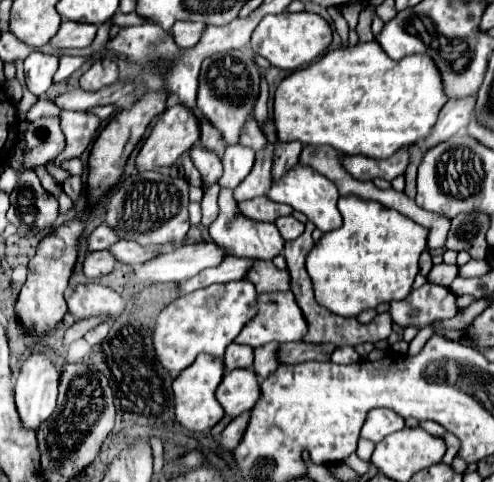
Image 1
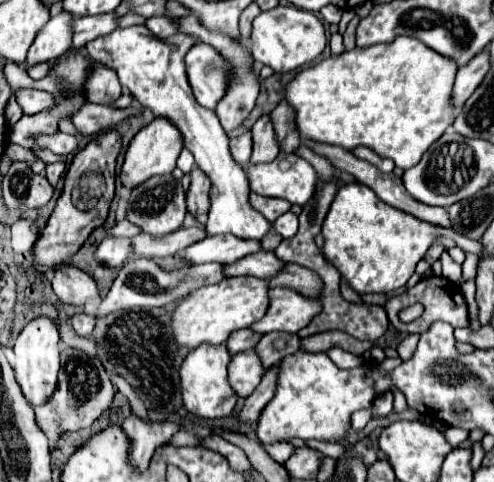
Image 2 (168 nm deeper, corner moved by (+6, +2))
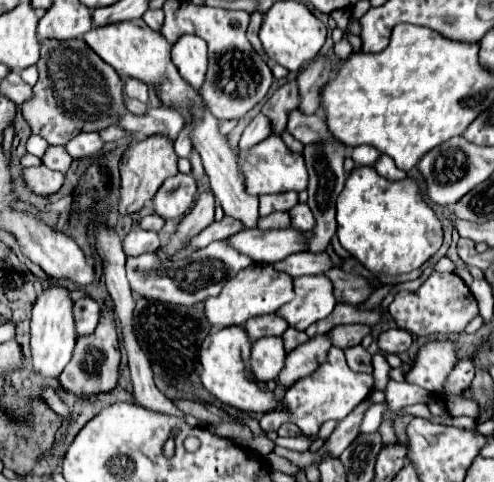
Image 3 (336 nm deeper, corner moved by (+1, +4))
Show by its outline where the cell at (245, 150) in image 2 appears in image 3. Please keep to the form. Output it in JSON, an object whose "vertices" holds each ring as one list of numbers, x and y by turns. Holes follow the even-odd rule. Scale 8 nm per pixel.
{"vertices":[[258,114,244,130,242,138,240,138,240,144,238,148,240,150,250,150,254,148,258,142,262,142,264,138,268,138,272,134,272,128,270,128,270,122,266,120,264,114]]}

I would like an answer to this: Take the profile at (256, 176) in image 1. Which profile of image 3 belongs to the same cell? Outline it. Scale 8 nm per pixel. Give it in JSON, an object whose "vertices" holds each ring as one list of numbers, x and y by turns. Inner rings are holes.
{"vertices":[[296,80,286,82,282,88,278,88,268,102,262,106,262,114,270,120,272,124,272,134,280,136,282,130,286,128,286,120,290,110,298,106,298,90,296,90]]}

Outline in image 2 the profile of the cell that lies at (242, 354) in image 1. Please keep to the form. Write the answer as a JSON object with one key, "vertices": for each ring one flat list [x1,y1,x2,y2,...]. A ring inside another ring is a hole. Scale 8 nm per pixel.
{"vertices":[[245,328,245,330,233,332,225,344,227,344,227,350,229,350,231,354,239,354,239,352,243,352,243,350,255,348,257,342,261,340,261,336,263,336,263,334,253,332,251,328]]}

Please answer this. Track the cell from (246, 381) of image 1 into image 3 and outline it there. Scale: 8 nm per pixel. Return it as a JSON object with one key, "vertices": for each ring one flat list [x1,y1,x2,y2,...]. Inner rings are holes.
{"vertices":[[280,336,260,338,252,344,250,372,258,382,274,380,278,376,278,370,282,370,284,358,286,358,286,352]]}

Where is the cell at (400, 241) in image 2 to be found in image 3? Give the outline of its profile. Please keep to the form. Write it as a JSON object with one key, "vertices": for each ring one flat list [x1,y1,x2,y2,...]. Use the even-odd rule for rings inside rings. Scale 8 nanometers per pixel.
{"vertices":[[354,168,336,200,336,236,346,252,372,274,400,276,420,268,442,244,442,224,422,200,414,180,390,182,374,168]]}

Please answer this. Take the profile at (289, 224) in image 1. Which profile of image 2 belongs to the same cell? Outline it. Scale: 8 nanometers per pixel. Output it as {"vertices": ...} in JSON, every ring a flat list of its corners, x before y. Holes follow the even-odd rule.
{"vertices":[[285,212,283,216,279,216,275,222,273,222,275,230,283,236,283,238,291,238,297,230,299,230,299,220,293,212]]}

